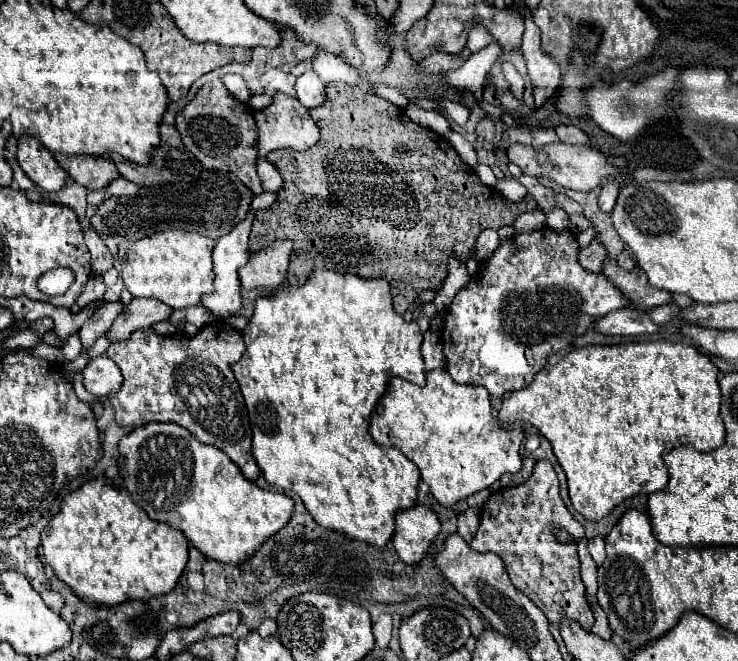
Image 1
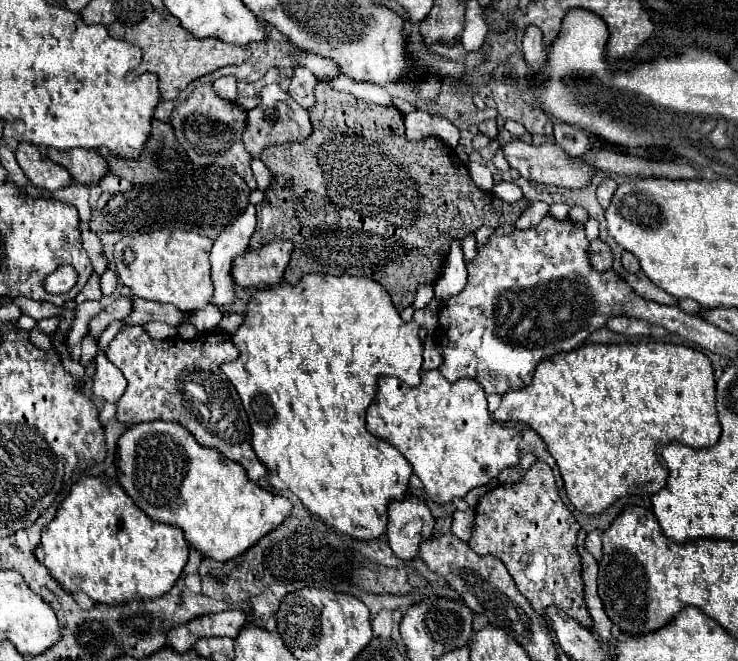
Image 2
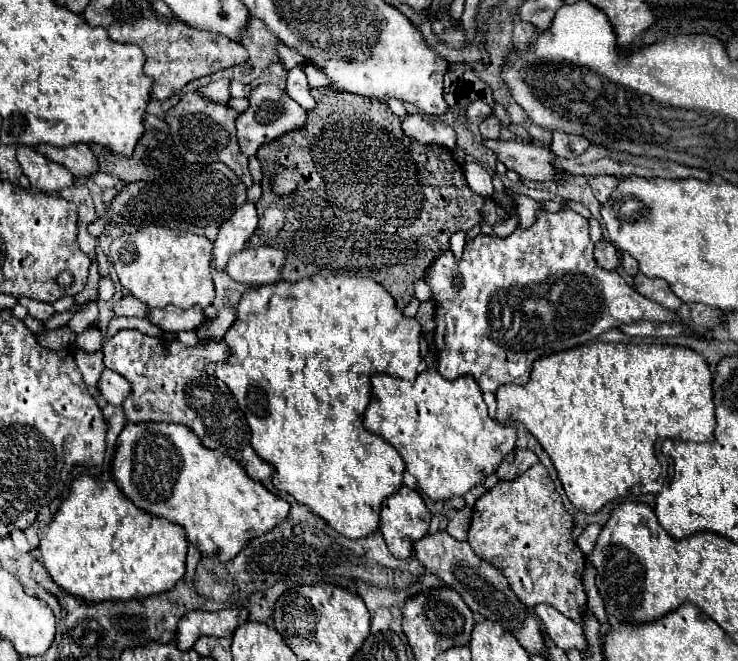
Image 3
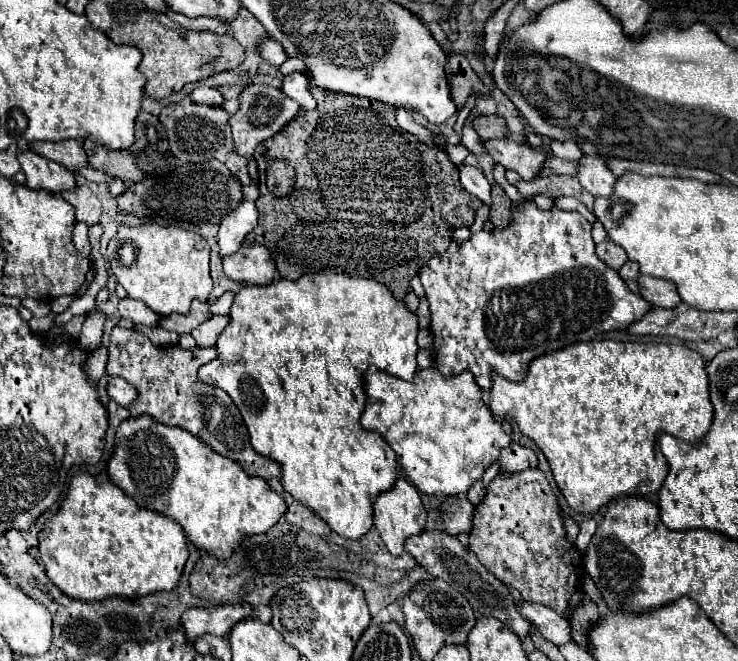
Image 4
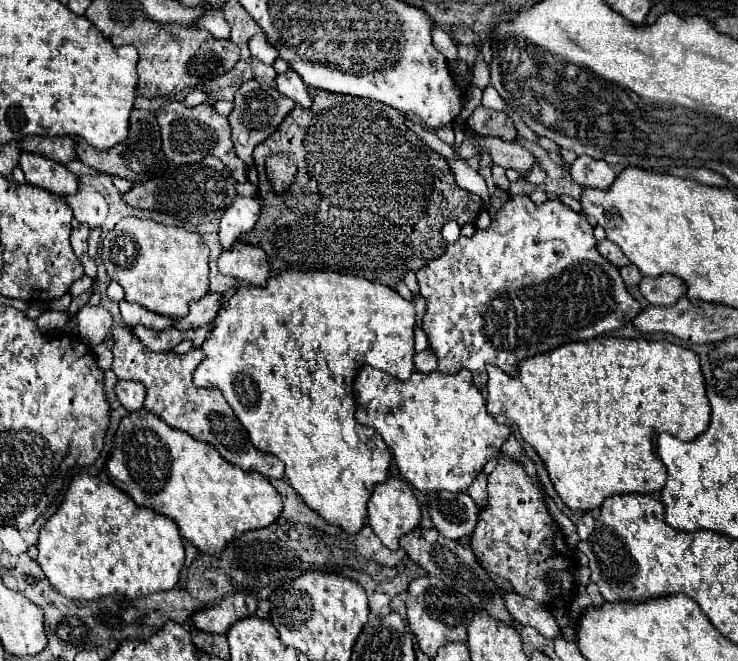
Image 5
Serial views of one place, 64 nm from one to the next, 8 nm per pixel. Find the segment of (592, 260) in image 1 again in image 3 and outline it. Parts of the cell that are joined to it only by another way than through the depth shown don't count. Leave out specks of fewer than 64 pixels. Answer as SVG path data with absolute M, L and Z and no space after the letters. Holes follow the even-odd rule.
M600 240L600 242L596 244L596 248L594 248L594 258L596 258L596 262L598 262L602 268L606 268L606 270L616 270L618 264L620 264L622 254L620 254L620 250L618 250L612 242Z

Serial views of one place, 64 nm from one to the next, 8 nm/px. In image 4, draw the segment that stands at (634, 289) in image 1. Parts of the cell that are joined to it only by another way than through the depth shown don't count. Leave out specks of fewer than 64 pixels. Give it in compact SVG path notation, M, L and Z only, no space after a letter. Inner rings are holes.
M640 274L638 286L640 286L640 296L648 300L652 306L674 308L676 304L680 304L680 294L676 292L676 284L672 284L672 280Z

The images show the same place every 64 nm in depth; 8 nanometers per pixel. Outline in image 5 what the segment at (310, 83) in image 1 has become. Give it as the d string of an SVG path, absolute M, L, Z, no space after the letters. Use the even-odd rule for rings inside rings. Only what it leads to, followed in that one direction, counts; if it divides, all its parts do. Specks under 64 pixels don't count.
M286 70L284 74L276 74L274 86L276 86L276 90L280 94L292 98L296 104L300 104L304 108L312 106L312 100L310 100L310 96L306 92L306 84L300 80L300 76L294 70Z

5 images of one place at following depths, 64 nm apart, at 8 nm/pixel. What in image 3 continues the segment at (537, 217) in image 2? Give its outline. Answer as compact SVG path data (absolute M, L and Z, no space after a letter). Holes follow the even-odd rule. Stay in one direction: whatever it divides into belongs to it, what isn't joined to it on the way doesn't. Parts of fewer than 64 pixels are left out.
M512 192L512 202L514 202L514 208L518 212L518 218L520 218L520 226L530 226L536 218L536 210L540 210L540 204L528 196L522 196L518 192Z

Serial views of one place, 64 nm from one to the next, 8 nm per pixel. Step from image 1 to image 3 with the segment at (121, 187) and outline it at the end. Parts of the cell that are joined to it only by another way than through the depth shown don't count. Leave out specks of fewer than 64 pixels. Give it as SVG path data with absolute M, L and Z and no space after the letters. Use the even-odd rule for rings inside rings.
M94 172L94 174L90 174L88 178L90 178L96 186L100 186L102 190L104 190L104 188L120 188L120 186L122 186L116 176L108 176L108 174L104 174L104 172Z

